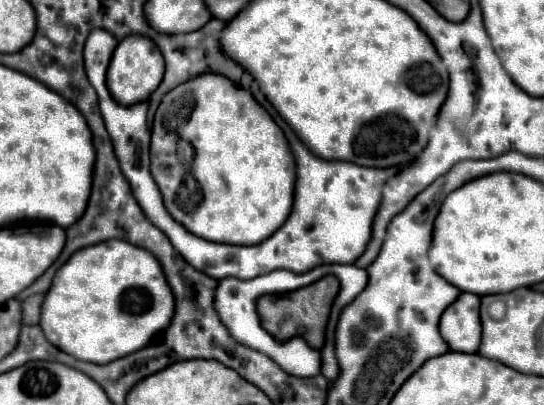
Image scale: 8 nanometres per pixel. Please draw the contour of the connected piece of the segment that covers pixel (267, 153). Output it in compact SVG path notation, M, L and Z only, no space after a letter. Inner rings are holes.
M203 74L203 76L197 76L197 78L177 86L177 88L173 88L169 94L163 96L163 100L161 100L161 104L159 104L157 112L155 112L153 130L151 130L151 176L157 182L161 194L165 194L165 208L167 208L167 212L179 224L183 224L191 234L195 234L195 236L199 236L203 240L219 242L219 244L251 246L251 244L259 244L259 242L267 240L287 220L289 210L291 210L291 202L293 202L295 162L293 162L293 154L291 154L291 150L287 146L287 140L285 140L283 132L271 120L271 116L251 98L249 92L239 90L237 86L233 86L233 82L229 82L227 78L223 78L219 74Z

